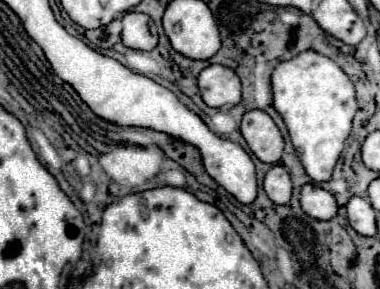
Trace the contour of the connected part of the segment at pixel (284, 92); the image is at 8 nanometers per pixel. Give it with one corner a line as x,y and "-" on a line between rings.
304,51
294,59
282,61
272,71
274,109
284,119
290,141
306,169
316,181
328,181
352,129
352,117
358,109
354,85
348,75
328,57
316,51

